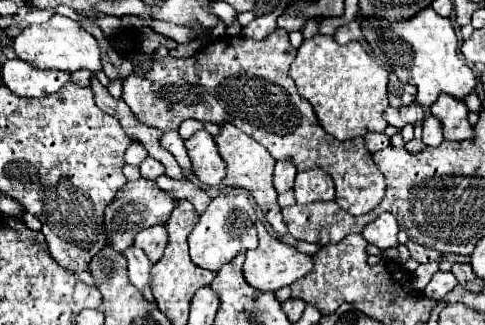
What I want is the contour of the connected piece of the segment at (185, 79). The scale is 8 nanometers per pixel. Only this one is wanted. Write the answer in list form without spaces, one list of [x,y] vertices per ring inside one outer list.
[[[276,28],[268,38],[256,42],[242,34],[210,40],[190,58],[166,56],[152,64],[148,74],[132,74],[122,82],[122,100],[134,116],[152,128],[178,128],[182,118],[202,122],[232,122],[260,142],[276,160],[290,160],[298,172],[320,168],[332,176],[336,202],[354,216],[374,210],[384,198],[384,176],[372,162],[364,138],[340,142],[326,134],[314,108],[298,96],[288,68],[296,58],[288,32]]]

